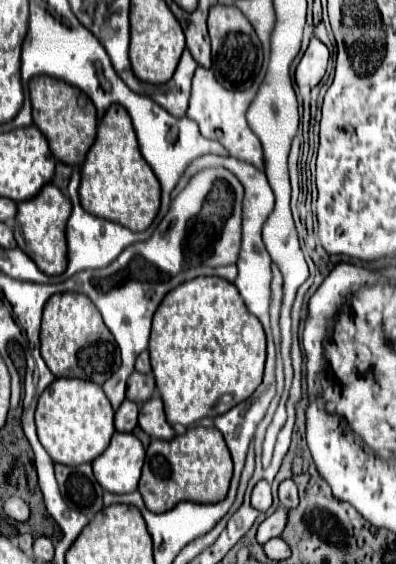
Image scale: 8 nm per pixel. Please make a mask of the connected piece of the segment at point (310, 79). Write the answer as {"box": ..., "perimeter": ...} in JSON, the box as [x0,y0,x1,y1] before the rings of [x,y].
{"box":[294,38,328,88],"perimeter":[[[312,38],[308,50],[304,52],[296,68],[294,78],[298,88],[314,88],[326,74],[326,64],[328,64],[328,48],[318,38]]]}

